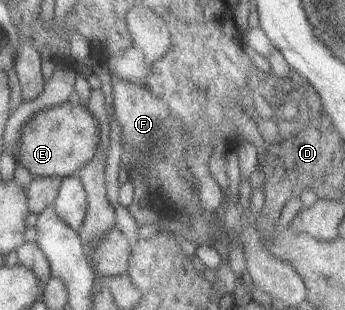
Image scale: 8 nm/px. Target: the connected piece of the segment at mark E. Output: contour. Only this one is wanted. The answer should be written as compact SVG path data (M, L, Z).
M74 100L65 101L27 118L19 131L20 164L35 177L63 179L76 175L96 155L99 140L97 120Z

